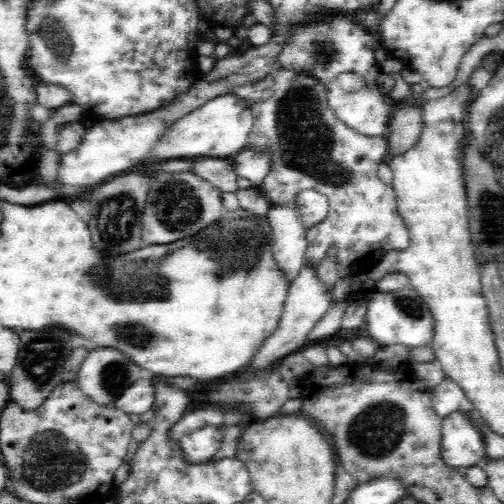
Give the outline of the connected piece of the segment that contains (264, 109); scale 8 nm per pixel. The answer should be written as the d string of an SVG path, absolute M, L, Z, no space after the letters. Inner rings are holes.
M277 68L269 76L266 76L264 80L258 80L254 82L247 82L244 85L232 86L232 93L244 100L248 101L250 104L250 110L253 116L253 127L249 134L249 142L247 143L246 150L265 150L271 154L270 159L270 172L268 176L262 180L262 184L258 189L262 194L270 200L273 204L278 206L286 206L290 202L294 202L297 194L299 192L305 191L306 189L314 189L322 193L329 200L329 211L327 212L326 218L314 224L312 228L306 231L306 242L307 247L305 250L305 262L306 266L314 268L315 270L325 262L326 259L334 259L335 270L338 271L339 278L344 278L344 276L354 276L362 278L365 273L367 273L370 268L374 266L382 257L387 255L390 251L405 251L408 248L410 237L407 231L407 226L404 224L402 217L397 211L397 200L395 197L395 192L393 191L393 185L384 184L378 174L378 167L380 163L386 162L388 158L387 149L387 139L380 136L366 136L362 133L357 133L354 129L351 129L349 125L342 122L334 111L329 107L327 103L327 97L325 94L325 89L321 83L306 77L305 75L298 74L293 71L287 71L285 68ZM330 250L334 250L334 256L329 256Z

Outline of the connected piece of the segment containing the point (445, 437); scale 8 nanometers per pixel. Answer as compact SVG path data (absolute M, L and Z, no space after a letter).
M464 404L442 422L441 457L454 468L468 468L485 459L482 429L466 411Z

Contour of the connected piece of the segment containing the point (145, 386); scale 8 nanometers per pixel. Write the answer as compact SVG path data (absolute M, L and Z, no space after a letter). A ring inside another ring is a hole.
M143 376L126 388L113 405L128 414L144 414L154 404L154 383L150 376Z

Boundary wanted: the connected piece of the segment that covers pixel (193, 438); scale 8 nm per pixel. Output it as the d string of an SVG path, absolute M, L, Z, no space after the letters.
M208 424L184 435L180 443L186 458L194 464L200 464L212 459L220 448L221 440L221 428Z

